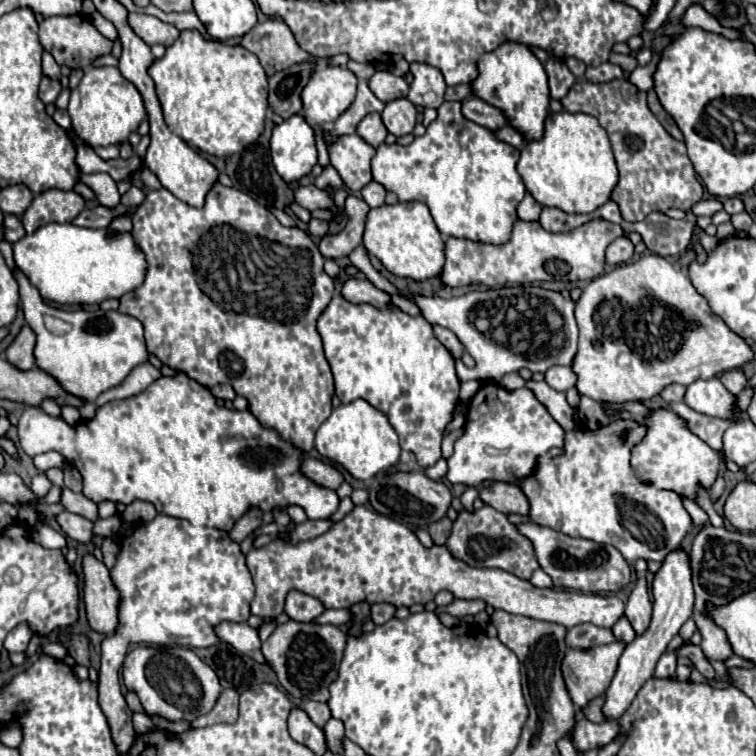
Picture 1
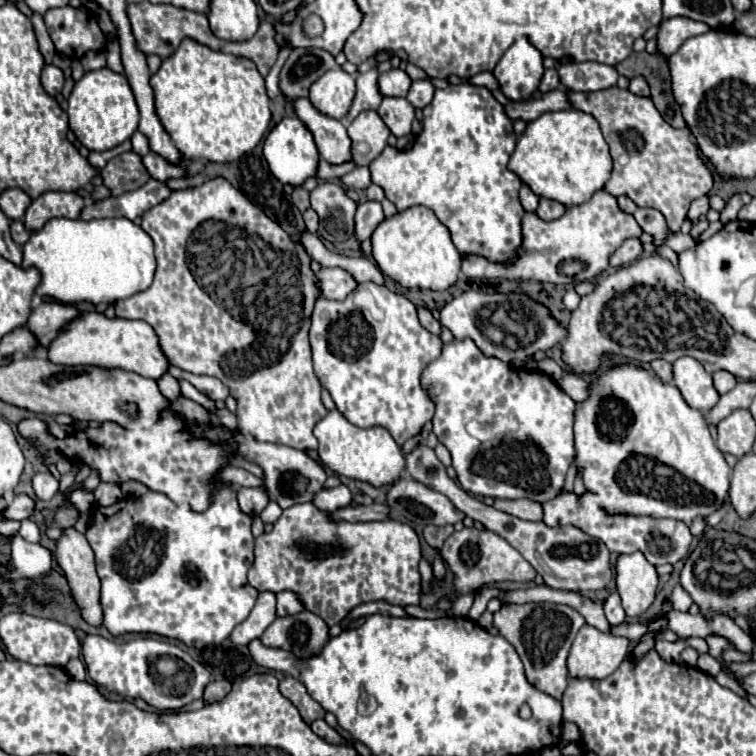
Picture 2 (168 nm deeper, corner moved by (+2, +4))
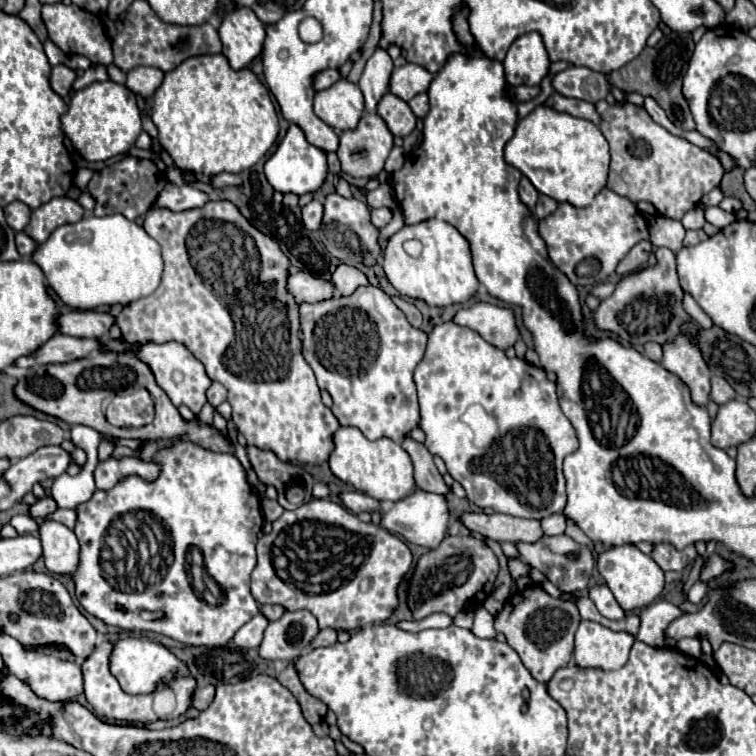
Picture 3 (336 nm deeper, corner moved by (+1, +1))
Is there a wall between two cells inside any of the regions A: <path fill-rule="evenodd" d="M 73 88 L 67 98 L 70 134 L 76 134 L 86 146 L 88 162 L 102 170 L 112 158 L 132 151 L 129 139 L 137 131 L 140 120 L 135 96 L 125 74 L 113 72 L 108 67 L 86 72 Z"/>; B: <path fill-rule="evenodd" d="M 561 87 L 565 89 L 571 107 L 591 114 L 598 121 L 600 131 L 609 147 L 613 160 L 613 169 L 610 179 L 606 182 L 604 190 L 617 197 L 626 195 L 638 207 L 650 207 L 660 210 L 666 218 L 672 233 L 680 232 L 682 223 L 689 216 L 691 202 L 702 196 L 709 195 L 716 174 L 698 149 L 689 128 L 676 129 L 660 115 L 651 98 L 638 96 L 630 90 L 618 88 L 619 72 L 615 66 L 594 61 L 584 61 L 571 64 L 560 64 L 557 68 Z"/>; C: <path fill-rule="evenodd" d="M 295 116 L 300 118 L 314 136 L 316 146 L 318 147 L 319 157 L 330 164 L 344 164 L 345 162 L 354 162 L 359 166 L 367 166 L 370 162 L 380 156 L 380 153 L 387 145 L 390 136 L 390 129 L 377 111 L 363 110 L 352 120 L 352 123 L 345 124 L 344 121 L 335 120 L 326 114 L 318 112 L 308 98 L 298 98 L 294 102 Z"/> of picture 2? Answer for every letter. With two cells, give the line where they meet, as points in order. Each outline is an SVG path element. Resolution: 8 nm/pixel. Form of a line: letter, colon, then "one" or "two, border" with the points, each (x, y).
A: two, border (128, 140), (125, 139), (118, 145), (102, 151), (95, 149), (87, 152)
B: two, border (615, 85), (592, 92), (565, 89)
C: two, border (347, 124), (346, 130), (351, 141), (350, 152), (353, 161)

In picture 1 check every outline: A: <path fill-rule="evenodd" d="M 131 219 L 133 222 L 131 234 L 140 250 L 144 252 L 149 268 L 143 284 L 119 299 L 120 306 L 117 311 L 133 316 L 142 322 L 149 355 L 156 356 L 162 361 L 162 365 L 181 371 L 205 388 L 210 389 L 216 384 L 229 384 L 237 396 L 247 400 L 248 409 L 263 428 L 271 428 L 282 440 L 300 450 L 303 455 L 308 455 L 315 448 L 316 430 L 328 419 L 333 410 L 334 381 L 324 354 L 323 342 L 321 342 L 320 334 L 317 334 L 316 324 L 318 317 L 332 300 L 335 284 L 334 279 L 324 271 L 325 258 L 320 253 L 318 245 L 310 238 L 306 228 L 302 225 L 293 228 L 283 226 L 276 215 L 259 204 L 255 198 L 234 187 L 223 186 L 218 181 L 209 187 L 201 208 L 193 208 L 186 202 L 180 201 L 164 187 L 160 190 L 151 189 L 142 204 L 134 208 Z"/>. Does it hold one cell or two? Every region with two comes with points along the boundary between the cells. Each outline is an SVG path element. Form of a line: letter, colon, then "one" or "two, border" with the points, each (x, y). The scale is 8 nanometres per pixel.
A: one

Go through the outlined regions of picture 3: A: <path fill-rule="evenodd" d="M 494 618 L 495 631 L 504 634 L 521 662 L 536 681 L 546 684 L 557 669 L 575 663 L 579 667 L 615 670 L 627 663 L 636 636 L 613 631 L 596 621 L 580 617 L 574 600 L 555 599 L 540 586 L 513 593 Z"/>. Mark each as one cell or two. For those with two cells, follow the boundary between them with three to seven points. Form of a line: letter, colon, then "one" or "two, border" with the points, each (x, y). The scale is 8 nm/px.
A: two, border (582, 618), (574, 632), (573, 662)

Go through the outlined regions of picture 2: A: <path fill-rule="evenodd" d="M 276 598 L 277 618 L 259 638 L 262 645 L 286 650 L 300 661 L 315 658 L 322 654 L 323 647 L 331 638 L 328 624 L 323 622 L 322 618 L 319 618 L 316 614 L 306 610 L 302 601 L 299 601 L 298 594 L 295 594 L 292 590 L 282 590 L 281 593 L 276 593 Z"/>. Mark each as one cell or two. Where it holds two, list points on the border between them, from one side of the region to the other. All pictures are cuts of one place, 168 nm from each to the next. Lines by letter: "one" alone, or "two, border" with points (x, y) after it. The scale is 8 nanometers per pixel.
A: two, border (305, 609), (298, 613), (277, 617)

